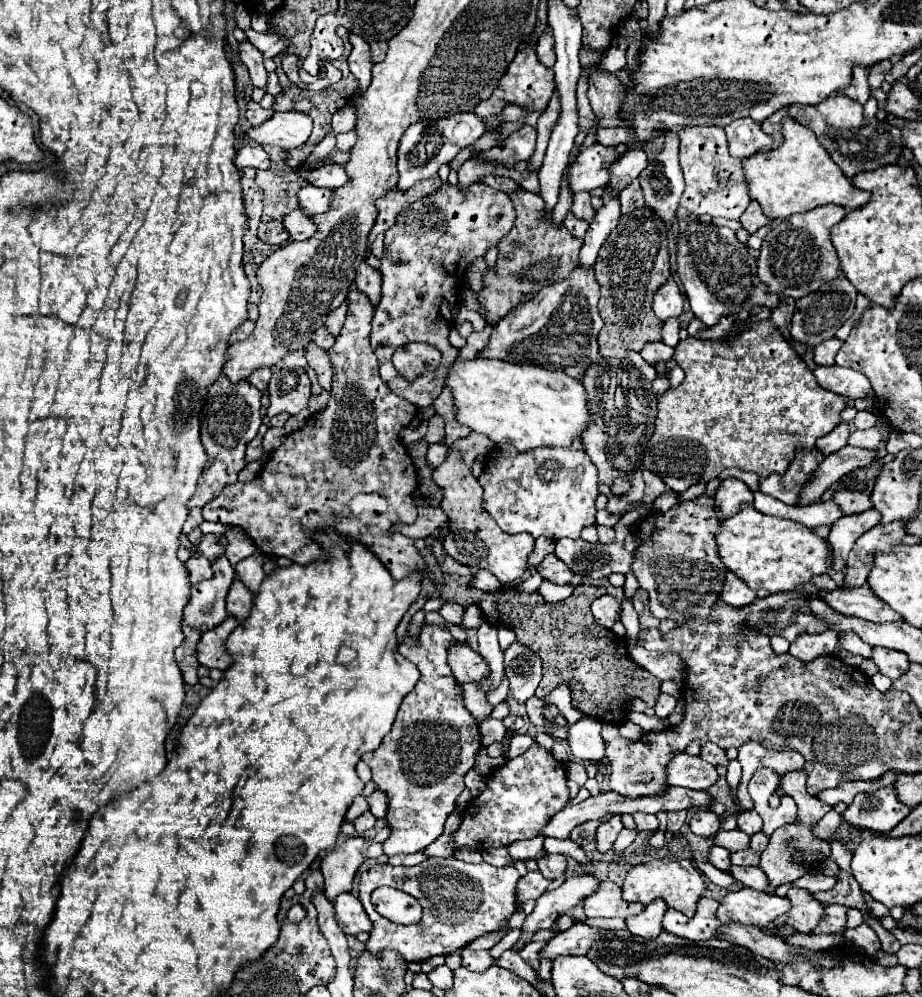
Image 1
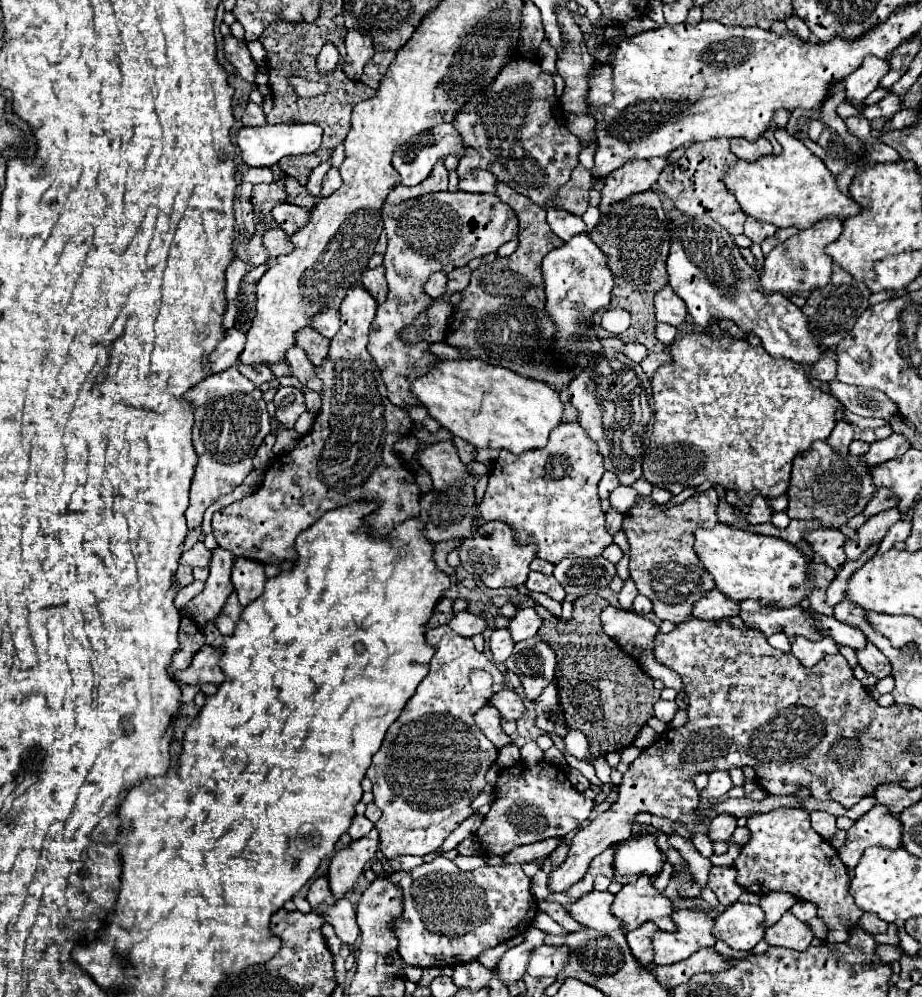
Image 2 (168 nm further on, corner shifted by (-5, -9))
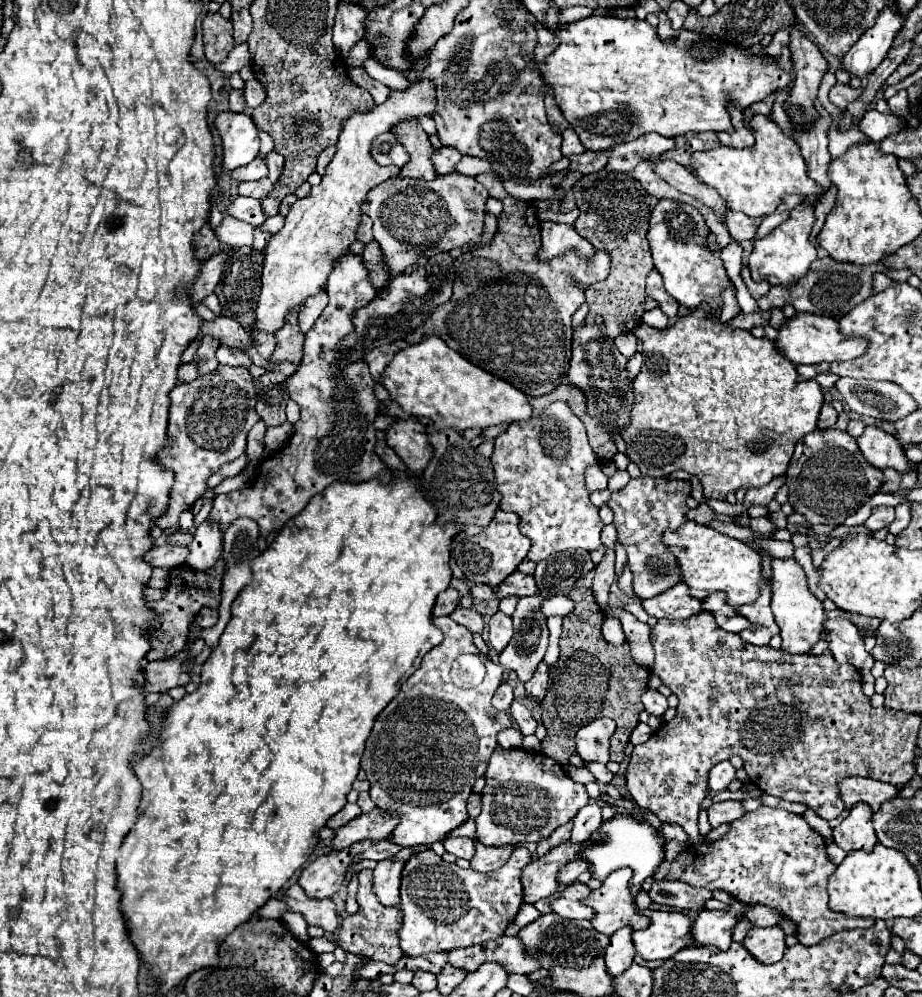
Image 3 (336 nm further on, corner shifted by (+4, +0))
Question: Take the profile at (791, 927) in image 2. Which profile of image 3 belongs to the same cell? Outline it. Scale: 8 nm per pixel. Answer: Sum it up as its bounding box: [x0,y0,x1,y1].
[743,925,785,963]

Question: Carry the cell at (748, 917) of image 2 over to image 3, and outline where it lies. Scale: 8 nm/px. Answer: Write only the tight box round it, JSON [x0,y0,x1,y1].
[691,899,747,951]

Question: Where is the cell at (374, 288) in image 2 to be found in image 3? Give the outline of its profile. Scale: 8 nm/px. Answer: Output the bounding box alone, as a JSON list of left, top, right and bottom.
[363,239,389,289]

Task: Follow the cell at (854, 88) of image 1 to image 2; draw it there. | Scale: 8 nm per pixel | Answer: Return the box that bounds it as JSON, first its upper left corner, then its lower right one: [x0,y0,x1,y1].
[844,56,888,108]

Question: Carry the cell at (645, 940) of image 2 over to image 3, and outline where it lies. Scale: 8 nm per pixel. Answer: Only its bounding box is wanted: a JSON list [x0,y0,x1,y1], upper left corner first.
[605,927,635,977]

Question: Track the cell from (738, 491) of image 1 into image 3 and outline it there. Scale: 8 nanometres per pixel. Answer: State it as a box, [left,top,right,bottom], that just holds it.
[745,475,785,509]

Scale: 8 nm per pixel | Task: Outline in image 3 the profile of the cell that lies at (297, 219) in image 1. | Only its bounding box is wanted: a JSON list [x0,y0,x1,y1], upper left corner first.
[215,217,253,247]

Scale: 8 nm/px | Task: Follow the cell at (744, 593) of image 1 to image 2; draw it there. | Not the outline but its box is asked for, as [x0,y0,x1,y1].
[692,590,740,620]

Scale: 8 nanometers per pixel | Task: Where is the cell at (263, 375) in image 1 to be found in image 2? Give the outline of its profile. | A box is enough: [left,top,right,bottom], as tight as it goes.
[238,364,274,386]

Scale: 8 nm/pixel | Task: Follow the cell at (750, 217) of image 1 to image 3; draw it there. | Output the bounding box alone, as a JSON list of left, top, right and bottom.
[727,211,761,241]

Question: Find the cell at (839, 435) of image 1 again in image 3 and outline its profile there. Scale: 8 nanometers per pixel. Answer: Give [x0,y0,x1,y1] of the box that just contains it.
[819,403,837,429]

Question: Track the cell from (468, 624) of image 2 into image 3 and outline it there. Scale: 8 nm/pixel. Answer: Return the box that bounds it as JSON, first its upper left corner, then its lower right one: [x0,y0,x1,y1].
[449,607,483,635]

